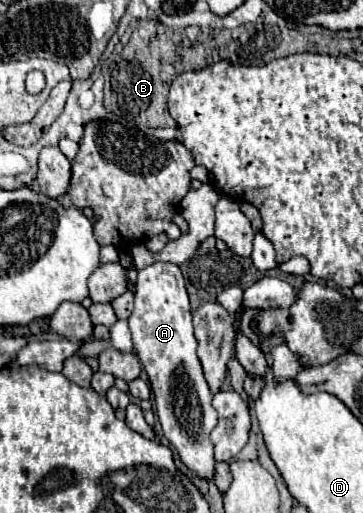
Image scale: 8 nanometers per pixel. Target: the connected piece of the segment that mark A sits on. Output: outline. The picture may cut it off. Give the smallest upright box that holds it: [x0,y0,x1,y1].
[128,262,218,478]

